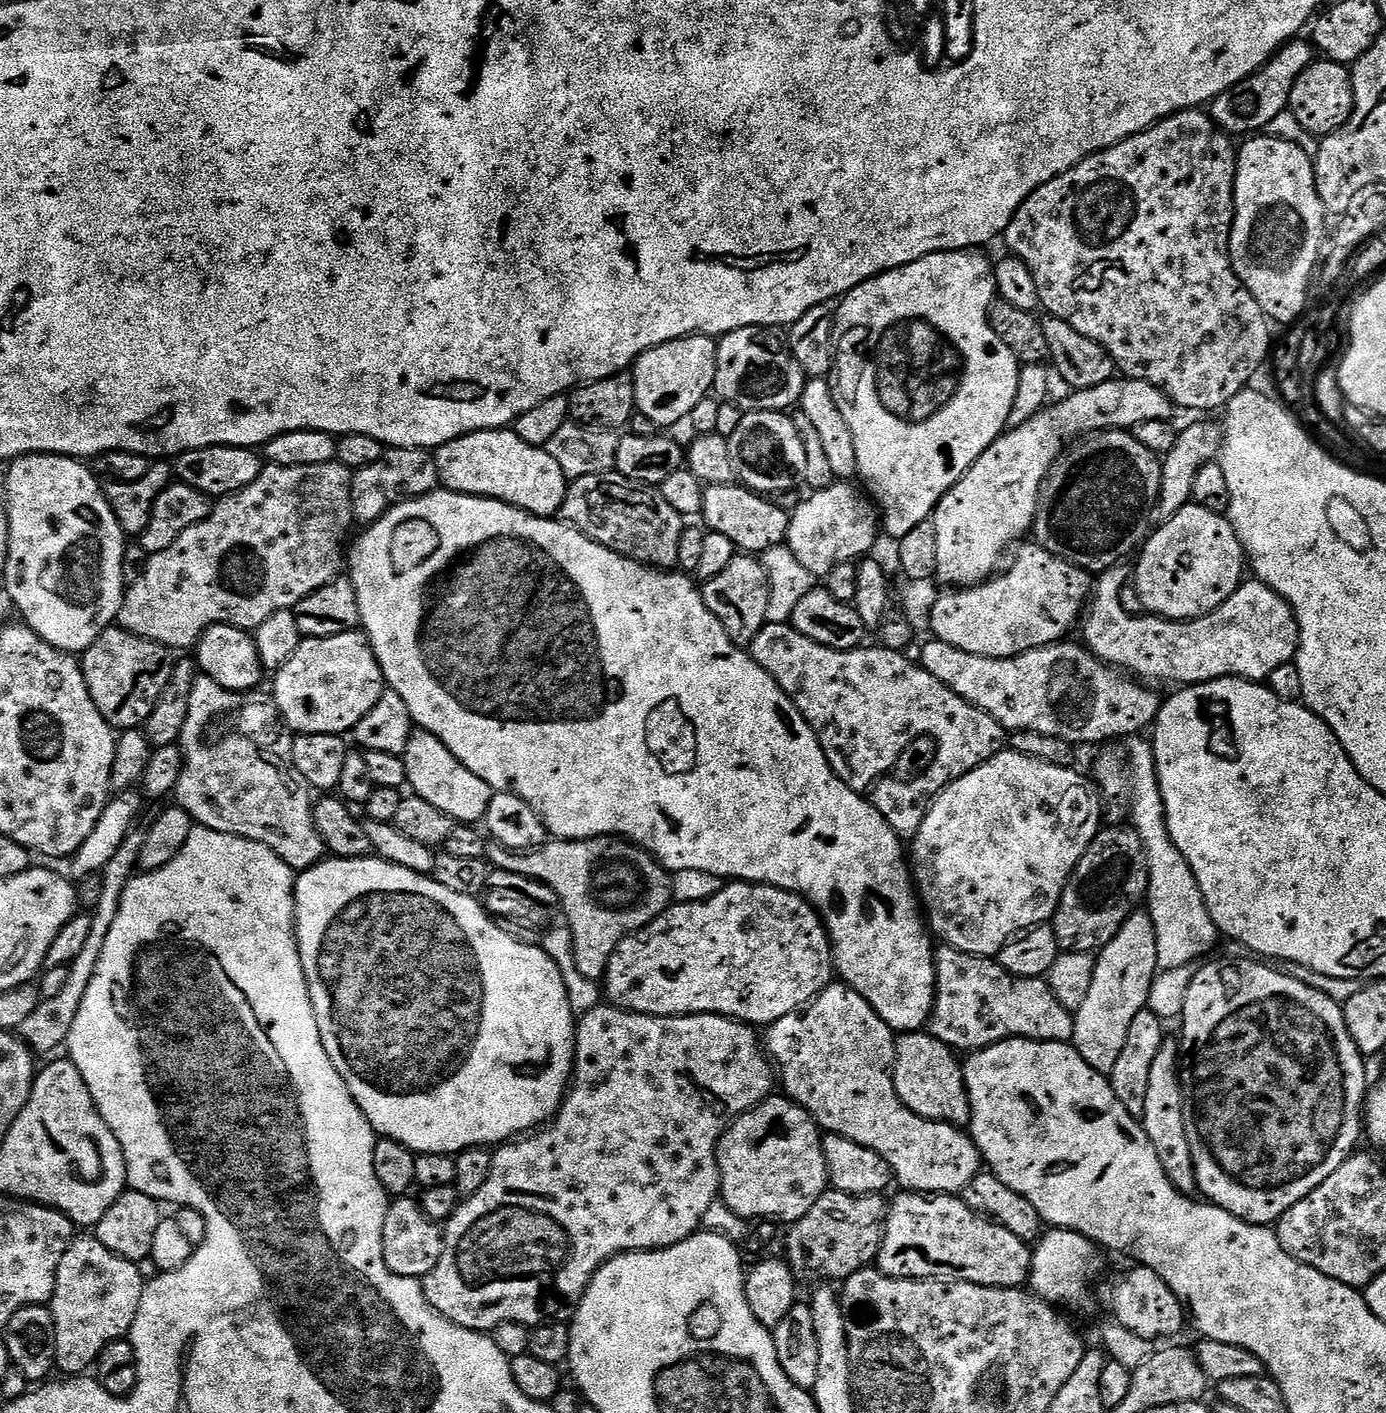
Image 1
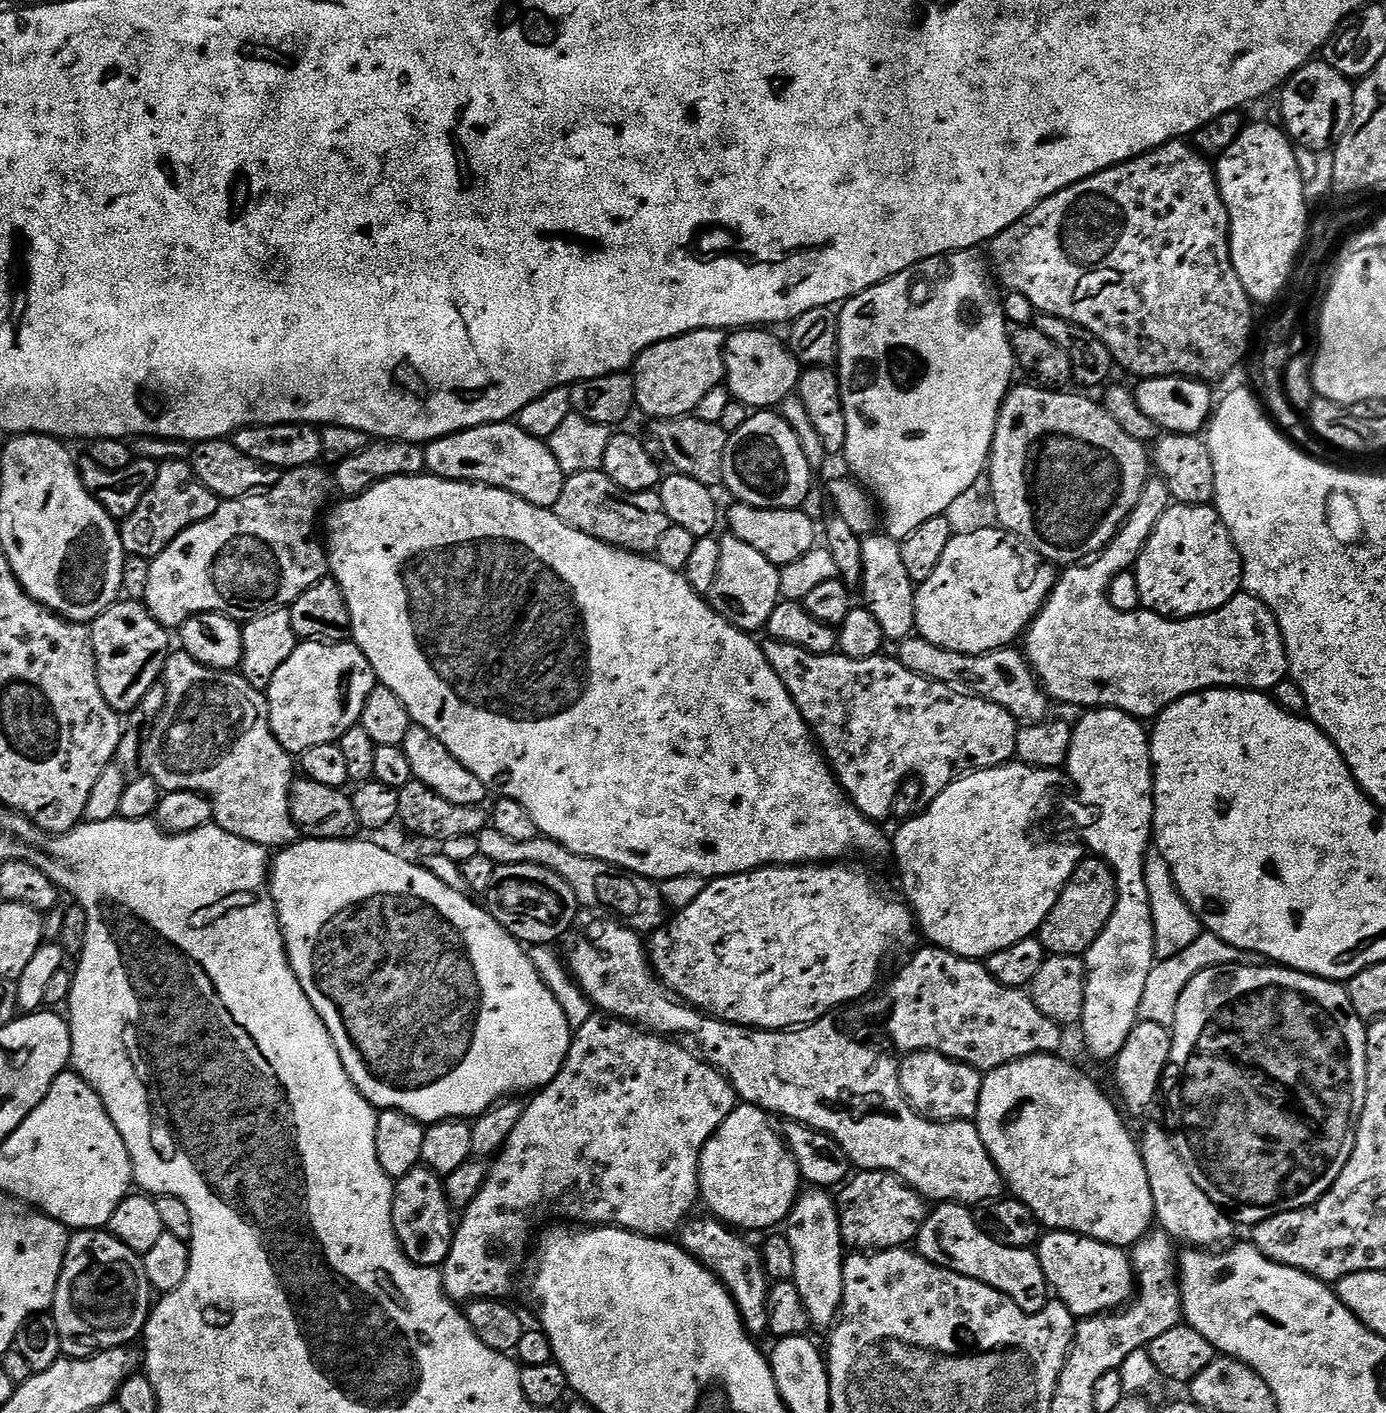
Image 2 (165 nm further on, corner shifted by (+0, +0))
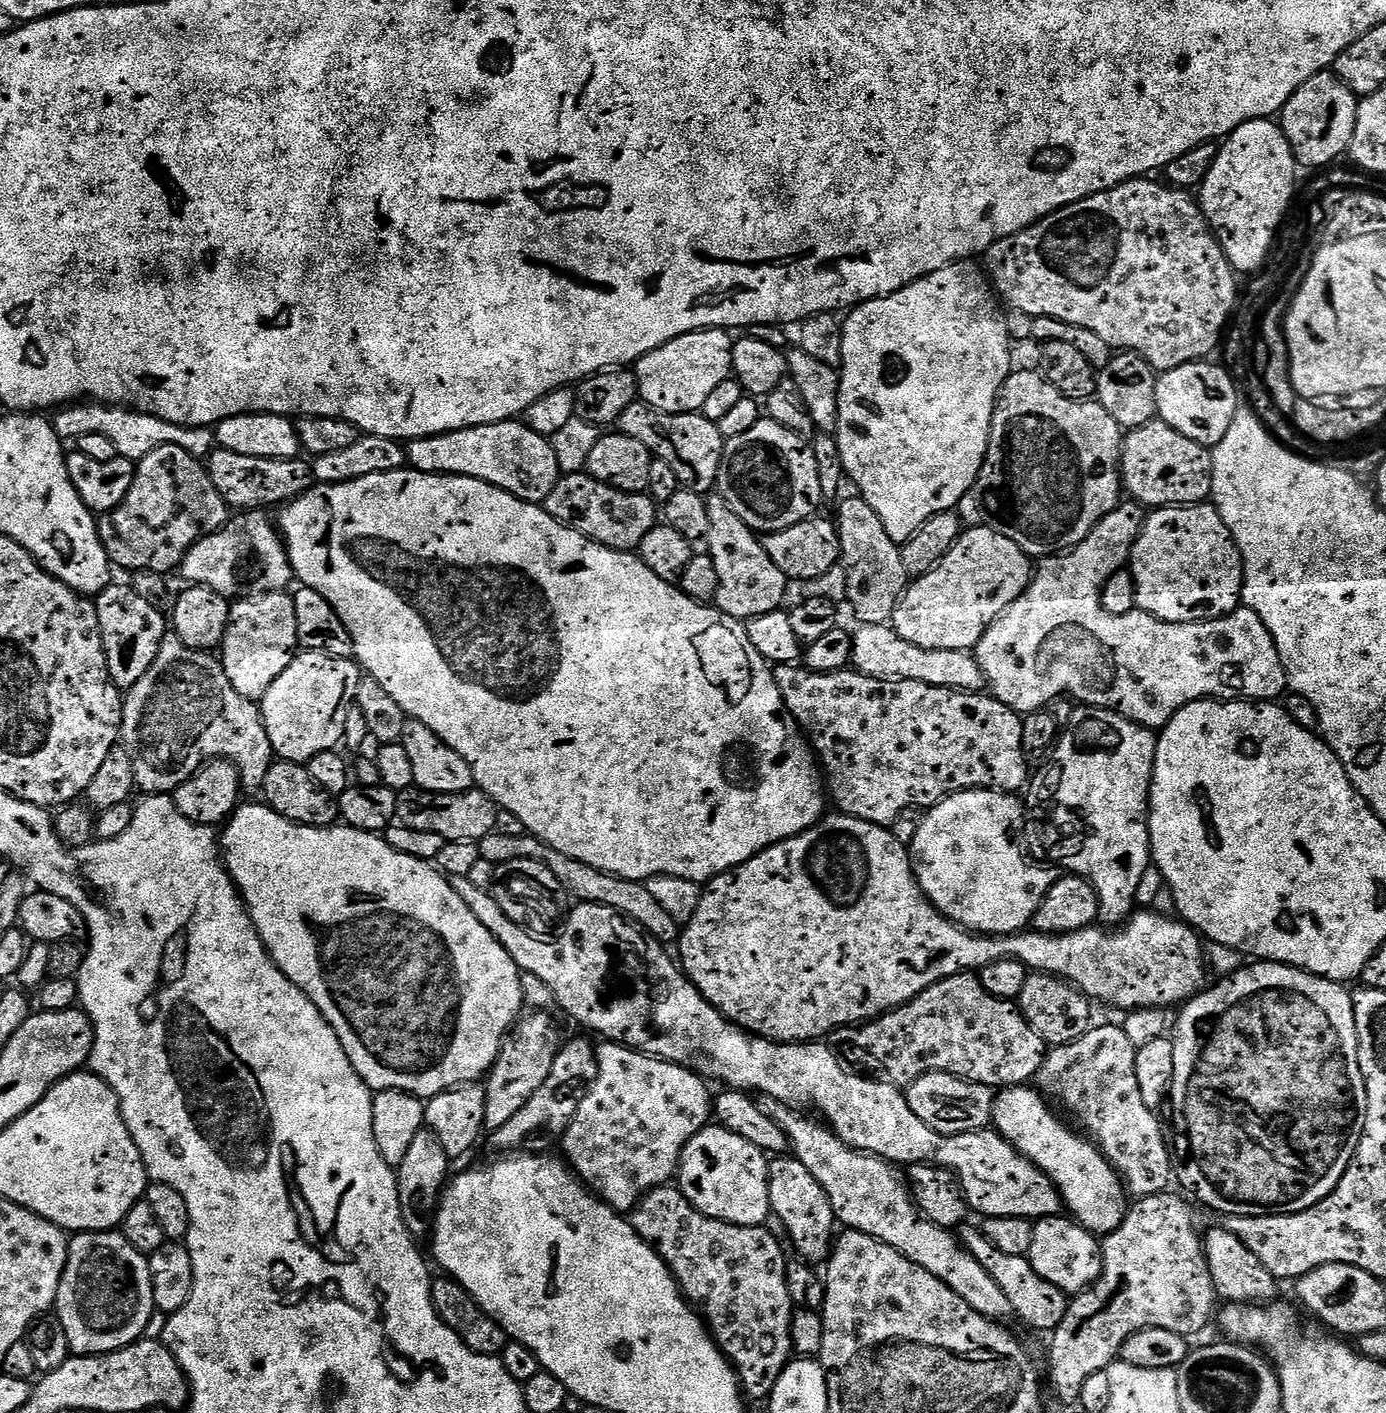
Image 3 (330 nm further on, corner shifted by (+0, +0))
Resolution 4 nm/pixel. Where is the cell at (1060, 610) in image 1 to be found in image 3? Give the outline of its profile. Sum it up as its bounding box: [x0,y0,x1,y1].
[891,526,1033,652]

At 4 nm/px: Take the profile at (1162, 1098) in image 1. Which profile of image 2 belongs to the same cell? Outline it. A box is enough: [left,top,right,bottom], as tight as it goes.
[1138,1124,1238,1250]

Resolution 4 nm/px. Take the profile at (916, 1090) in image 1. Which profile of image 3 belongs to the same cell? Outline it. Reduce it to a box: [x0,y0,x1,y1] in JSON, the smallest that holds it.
[906,1072,993,1132]

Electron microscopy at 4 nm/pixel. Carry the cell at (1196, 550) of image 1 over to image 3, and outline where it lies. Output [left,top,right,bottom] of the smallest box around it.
[1130,502,1244,624]

